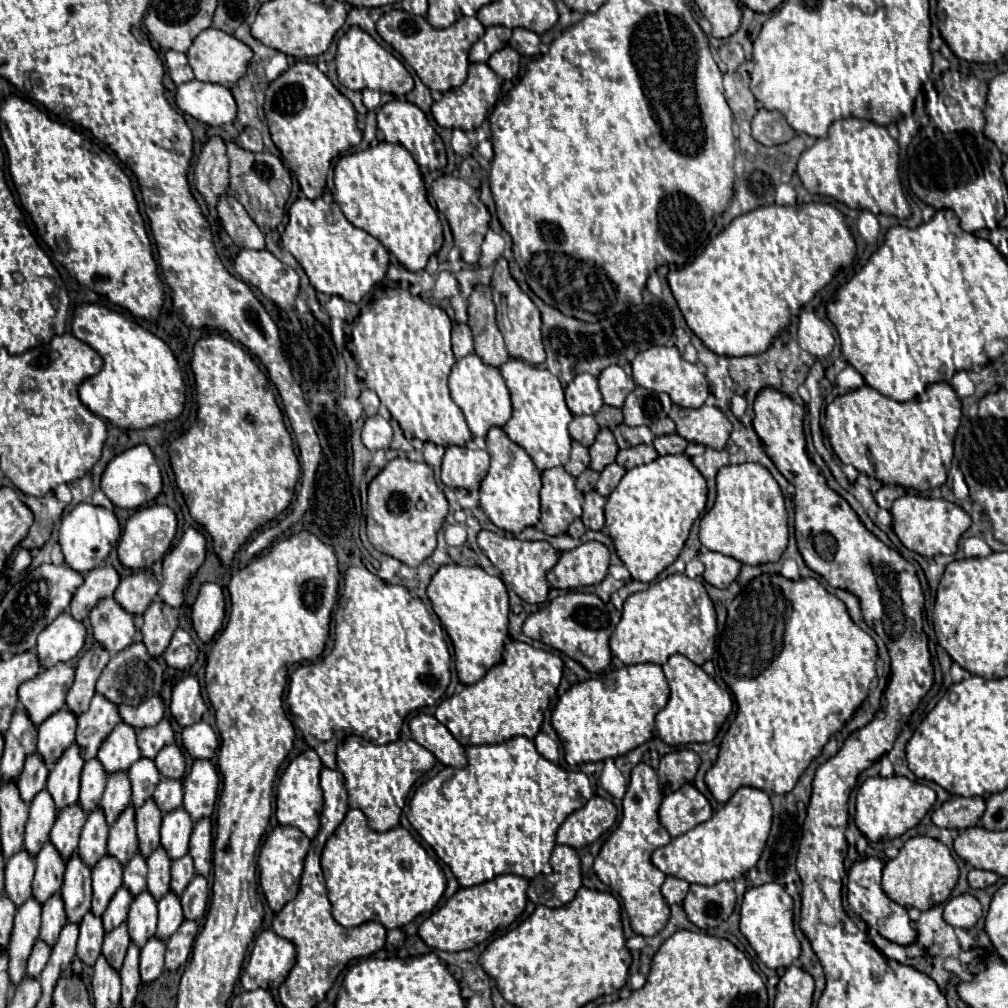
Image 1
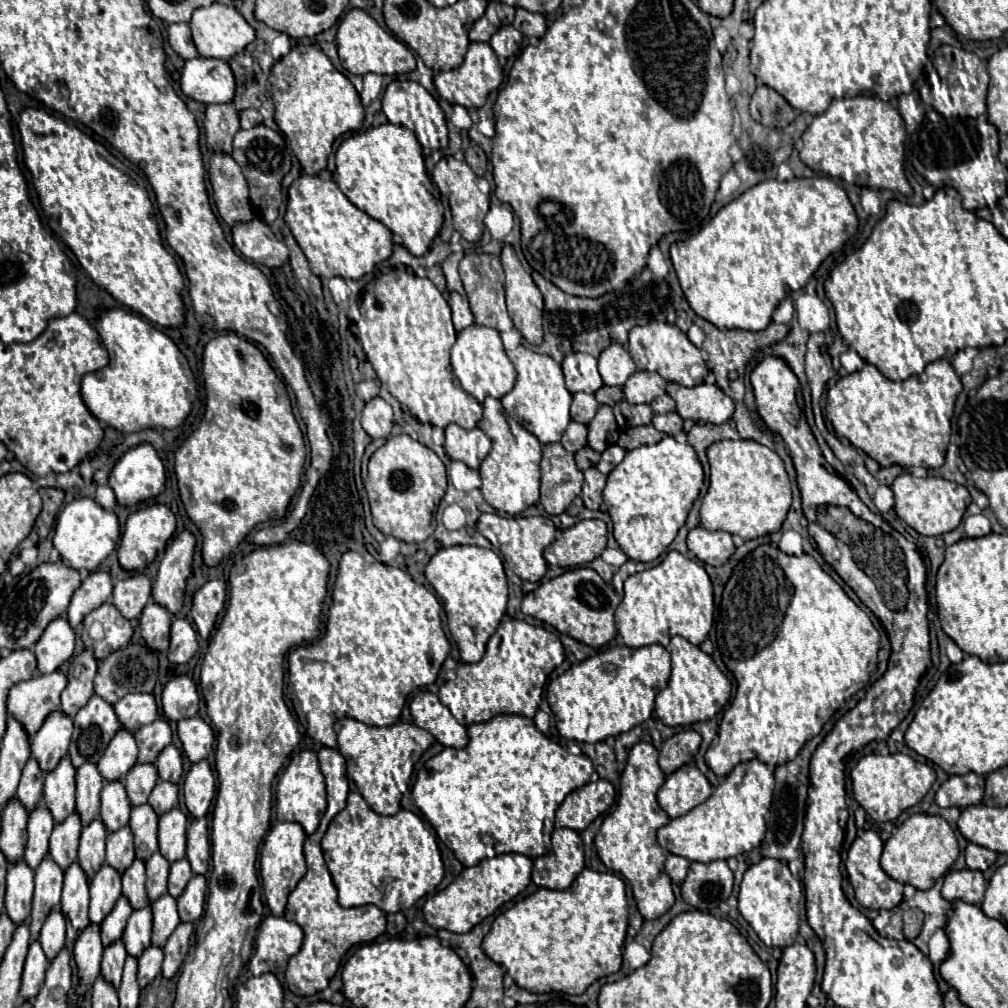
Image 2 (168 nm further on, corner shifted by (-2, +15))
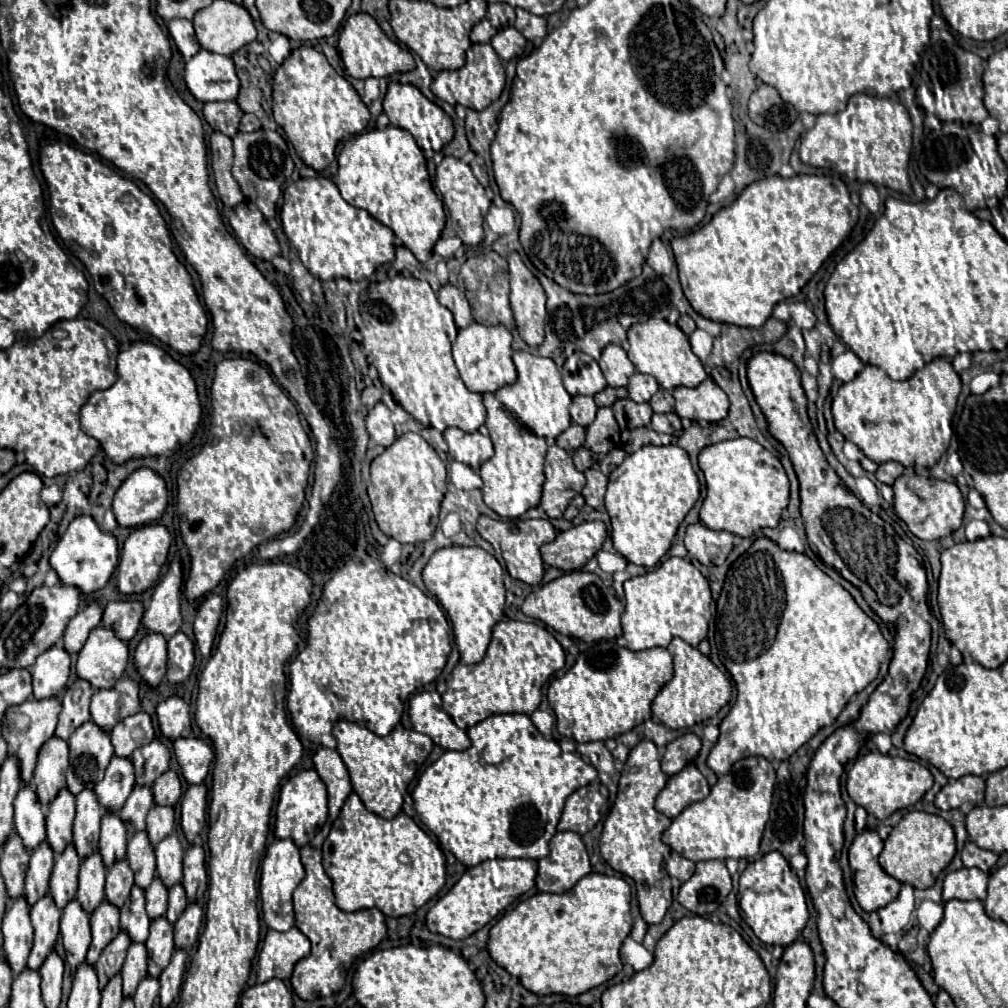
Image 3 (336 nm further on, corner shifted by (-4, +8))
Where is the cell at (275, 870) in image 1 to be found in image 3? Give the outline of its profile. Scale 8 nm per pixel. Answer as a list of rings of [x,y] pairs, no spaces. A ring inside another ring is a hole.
[[[275,840],[265,852],[265,858],[261,864],[261,880],[259,880],[263,920],[271,930],[287,932],[289,928],[293,928],[295,918],[293,918],[291,896],[303,878],[305,878],[305,870],[303,870],[303,864],[299,860],[299,848],[291,840]]]

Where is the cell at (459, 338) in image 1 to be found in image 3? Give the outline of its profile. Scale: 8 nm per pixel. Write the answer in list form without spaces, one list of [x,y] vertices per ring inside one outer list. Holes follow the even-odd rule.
[[[445,284],[445,286],[439,288],[437,298],[439,298],[439,302],[441,302],[445,308],[451,310],[451,314],[453,314],[453,318],[455,318],[455,324],[457,324],[459,328],[465,328],[465,326],[469,326],[469,324],[473,322],[469,302],[467,302],[465,294],[463,294],[459,288],[455,288],[453,284]]]

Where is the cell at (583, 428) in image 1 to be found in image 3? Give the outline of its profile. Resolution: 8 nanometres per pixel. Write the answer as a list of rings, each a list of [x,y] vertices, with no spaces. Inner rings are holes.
[[[573,396],[569,412],[571,412],[571,420],[575,424],[581,424],[587,428],[595,420],[597,404],[595,404],[593,396]]]

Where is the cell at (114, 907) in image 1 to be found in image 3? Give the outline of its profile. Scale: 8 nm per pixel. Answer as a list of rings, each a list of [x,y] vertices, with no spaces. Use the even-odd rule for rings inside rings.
[[[119,932],[119,936],[101,952],[101,958],[95,966],[97,978],[99,978],[99,988],[105,988],[105,984],[121,972],[129,944],[131,944],[129,936],[125,932]]]

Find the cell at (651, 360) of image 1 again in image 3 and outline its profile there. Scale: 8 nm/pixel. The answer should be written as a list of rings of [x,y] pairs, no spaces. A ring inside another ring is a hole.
[[[649,318],[645,322],[637,322],[629,328],[627,340],[629,340],[627,354],[637,372],[655,376],[657,382],[669,392],[677,386],[689,386],[689,388],[699,386],[707,378],[701,360],[691,352],[687,336],[681,332],[679,326],[673,326],[667,320]]]

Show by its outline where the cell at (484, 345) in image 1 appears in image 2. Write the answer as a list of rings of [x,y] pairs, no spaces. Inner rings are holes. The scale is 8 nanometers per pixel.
[[[485,253],[465,255],[465,259],[459,263],[459,275],[463,279],[463,287],[465,287],[465,293],[469,297],[471,311],[475,315],[475,325],[491,327],[491,329],[497,329],[499,333],[511,331],[513,321],[507,315],[507,307],[505,307],[505,289],[503,289],[505,273],[503,273],[499,259],[493,255],[485,255]]]

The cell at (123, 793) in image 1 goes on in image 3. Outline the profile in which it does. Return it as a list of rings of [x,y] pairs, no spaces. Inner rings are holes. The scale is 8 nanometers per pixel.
[[[107,812],[101,820],[101,840],[99,840],[99,854],[103,858],[105,868],[109,870],[117,860],[125,858],[127,848],[127,830],[121,818],[113,812]]]

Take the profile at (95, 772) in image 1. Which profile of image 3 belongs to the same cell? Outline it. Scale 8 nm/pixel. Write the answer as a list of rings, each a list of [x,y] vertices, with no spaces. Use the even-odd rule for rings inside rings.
[[[83,790],[77,796],[77,814],[73,822],[73,846],[81,860],[97,852],[101,818],[103,818],[103,808],[99,806],[95,792]]]

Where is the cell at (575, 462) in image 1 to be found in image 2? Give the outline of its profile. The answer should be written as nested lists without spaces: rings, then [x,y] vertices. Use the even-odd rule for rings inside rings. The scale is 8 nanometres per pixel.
[[[571,421],[565,435],[563,435],[563,439],[561,439],[561,445],[569,453],[577,453],[579,449],[583,449],[587,445],[587,427],[583,423]]]

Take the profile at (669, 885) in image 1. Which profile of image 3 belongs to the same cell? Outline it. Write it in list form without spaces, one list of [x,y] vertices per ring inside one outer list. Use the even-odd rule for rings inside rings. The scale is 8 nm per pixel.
[[[671,852],[671,858],[667,860],[665,868],[667,868],[669,876],[673,876],[673,878],[677,878],[677,880],[681,880],[681,882],[685,882],[685,880],[689,880],[689,876],[693,874],[695,862],[691,862],[691,860],[683,858],[683,856],[681,856],[681,854],[677,854],[677,852]]]

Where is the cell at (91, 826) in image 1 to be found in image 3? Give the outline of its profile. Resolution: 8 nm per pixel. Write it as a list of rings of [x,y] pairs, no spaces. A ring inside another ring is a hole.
[[[95,852],[87,860],[81,862],[79,870],[79,892],[77,892],[77,902],[81,908],[85,908],[87,914],[93,914],[97,904],[105,900],[105,866],[101,856]]]

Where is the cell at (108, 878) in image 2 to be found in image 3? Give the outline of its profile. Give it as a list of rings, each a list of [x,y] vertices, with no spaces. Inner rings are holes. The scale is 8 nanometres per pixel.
[[[107,900],[91,914],[91,948],[87,952],[87,964],[93,966],[99,960],[103,948],[119,934],[119,910]]]

